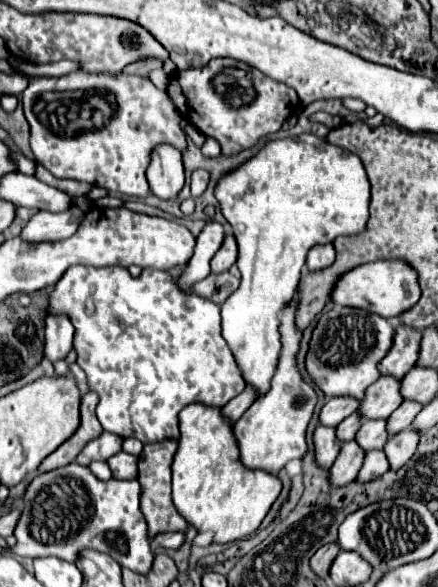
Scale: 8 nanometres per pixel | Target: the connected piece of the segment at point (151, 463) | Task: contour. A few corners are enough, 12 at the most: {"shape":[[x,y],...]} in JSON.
{"shape":[[176,441],[144,445],[140,509],[150,541],[186,531],[170,499]]}

